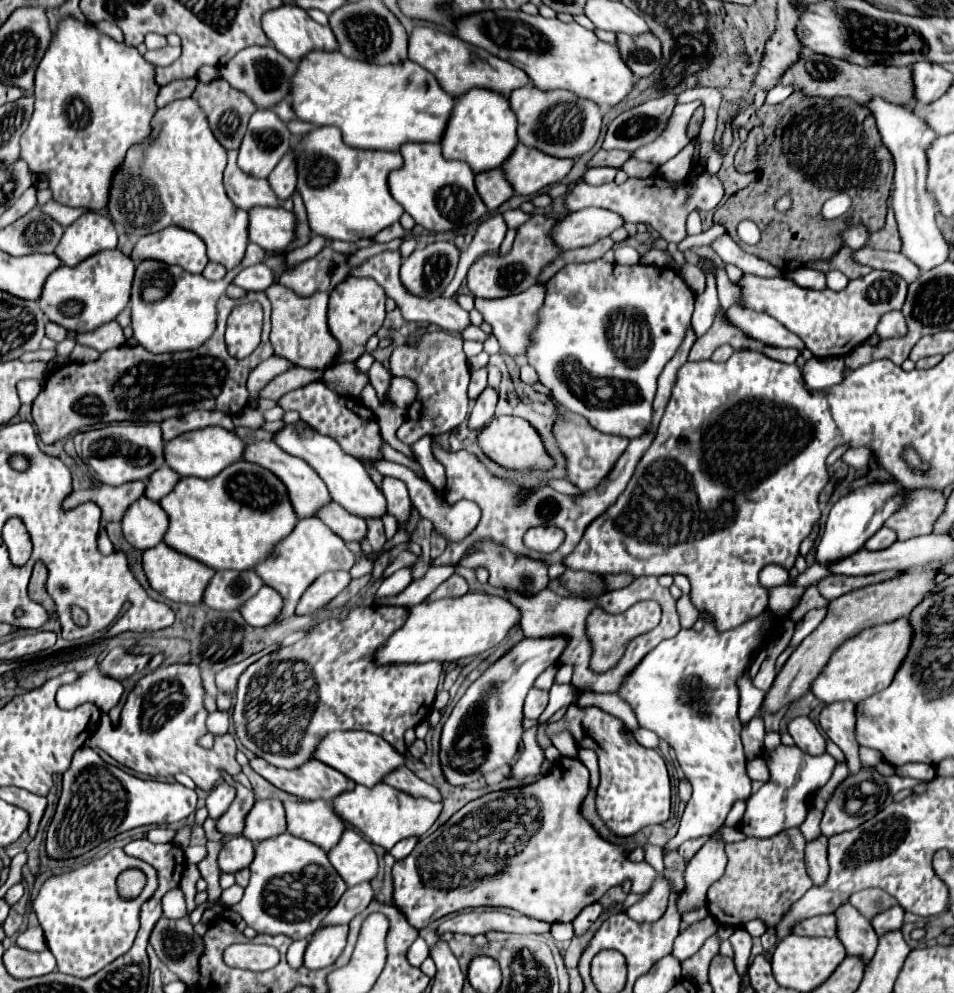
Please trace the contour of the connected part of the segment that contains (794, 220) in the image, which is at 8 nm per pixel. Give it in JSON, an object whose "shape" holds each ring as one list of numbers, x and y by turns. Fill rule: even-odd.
{"shape":[[802,92,790,94,782,104,776,106,762,106,758,110,758,118,762,120,760,126,752,128,748,134,748,140,740,150,736,152,734,166,738,172,758,172,758,180,748,184,744,190,738,190,732,194,718,210,714,212,714,222,724,224,732,240,738,242,736,226,742,220,754,220,760,230,762,230,762,240,756,246,748,246,744,242,738,242,740,248,748,254,754,254,774,266,778,266,784,274,794,272,800,266,806,266,816,260,830,260,834,254,840,252,844,246,840,234,846,230,846,226,856,224,856,226,868,226,868,232,876,232,884,226,886,218,886,202,892,186,892,176,894,176,894,166,892,166,892,154,888,154,888,148,882,146,880,134,876,130,876,124,872,120,872,114,868,108,856,104,854,100,848,98,808,98],[834,194,848,194,852,198,852,208,834,220,824,220,822,218,822,204,832,198],[782,196,792,198,792,206,788,212,778,212,776,202]]}

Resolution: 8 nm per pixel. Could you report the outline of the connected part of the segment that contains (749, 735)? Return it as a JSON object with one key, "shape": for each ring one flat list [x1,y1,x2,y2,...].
{"shape":[[754,716,748,724,744,724,742,742,744,742,744,752,746,752,748,760,760,756,760,752,764,748,764,724,762,724,760,716]]}

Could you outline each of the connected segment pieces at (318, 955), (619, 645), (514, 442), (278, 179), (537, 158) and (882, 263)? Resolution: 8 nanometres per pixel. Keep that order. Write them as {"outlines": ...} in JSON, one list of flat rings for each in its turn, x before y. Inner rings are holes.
{"outlines":[[[326,926,316,930,316,936,304,952,304,966,308,970,320,970,336,962,346,946,348,926]],[[647,601,642,604,642,606,638,606,638,604,636,606,634,605,628,612,618,614,618,616,606,614,606,612,602,612,600,608,594,610,594,612,588,616,588,624,586,624,586,632,588,632,590,642,592,642,592,646,594,646,594,654,592,654,592,660,590,660,592,670,604,672,604,670,612,668,612,666,620,660,620,656,622,656,626,644,628,644,634,636,644,634,644,632,656,628,660,622,661,615,660,606,654,601]],[[496,416,492,418,480,432,478,436,480,448,498,464,506,468,520,468,520,470,530,470,530,468,550,468,552,460,548,458,546,450,542,448,542,442,538,438,538,432,526,422,524,418,518,416]],[[292,150,278,162,278,166,268,176,268,182,280,200,292,196,296,188,296,158,292,158]],[[518,144,512,156,504,162,504,174,512,188,522,196,532,196,546,186,558,184,574,166,574,160,552,158]],[[862,248,854,254,854,260,878,270,894,272,902,276,906,282,916,282,916,278,920,278,922,274,922,270,916,264,908,262,908,258,904,258,904,254,898,254,898,252,880,252,872,248]]]}

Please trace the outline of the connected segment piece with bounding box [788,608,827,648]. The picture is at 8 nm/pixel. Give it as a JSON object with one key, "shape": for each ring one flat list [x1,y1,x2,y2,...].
{"shape":[[814,608,814,610,810,610,800,622,796,622,796,630,794,630,794,636,792,636,792,640,790,640,788,646,790,646,790,648,796,648,796,646,824,620,826,613,826,608]]}

